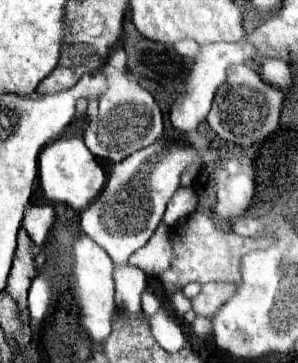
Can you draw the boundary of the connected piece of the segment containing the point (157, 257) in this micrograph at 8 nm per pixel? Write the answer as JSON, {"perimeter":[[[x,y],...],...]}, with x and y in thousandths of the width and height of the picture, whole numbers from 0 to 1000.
{"perimeter":[[[537,609],[503,664],[430,713],[430,730],[477,741],[490,758],[537,758],[544,747],[570,741],[577,713],[584,686],[570,664],[570,625],[550,620],[550,609]]]}

